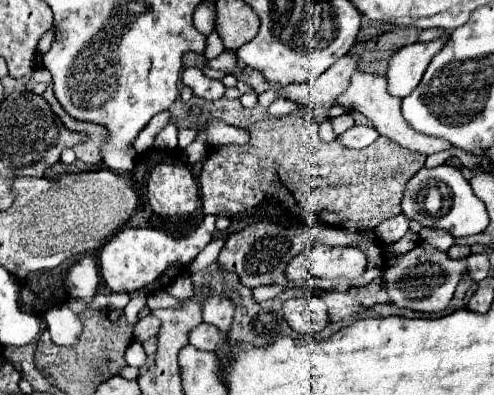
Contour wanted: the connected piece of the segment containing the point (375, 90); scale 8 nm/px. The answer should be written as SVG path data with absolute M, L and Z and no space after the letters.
M353 73L351 75L351 81L349 81L349 87L337 97L337 105L343 105L343 107L351 107L359 113L363 113L377 129L379 135L385 135L393 141L397 141L399 145L405 145L407 149L413 149L413 151L419 151L419 153L425 153L425 155L431 155L431 153L437 153L437 151L445 151L449 149L451 145L443 139L437 139L437 137L429 137L429 135L423 135L423 133L417 133L401 115L401 99L389 95L385 91L385 77L381 75L371 75L371 73Z

